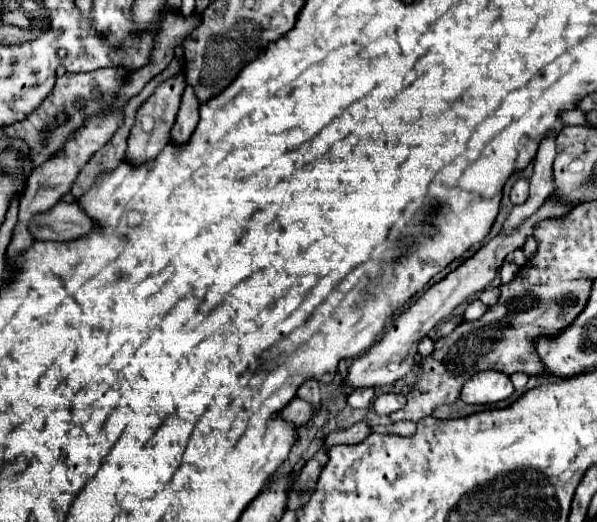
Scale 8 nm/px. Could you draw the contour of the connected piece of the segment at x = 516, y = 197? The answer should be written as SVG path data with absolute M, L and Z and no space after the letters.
M519 177L511 187L511 203L523 203L529 197L529 181L525 177Z

